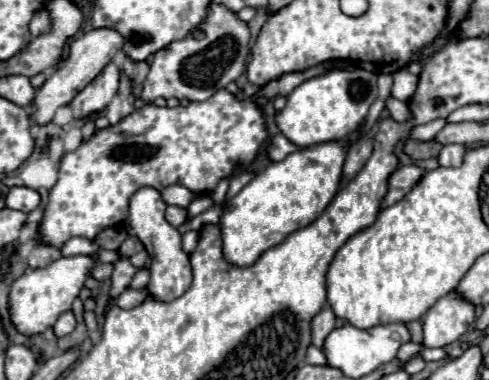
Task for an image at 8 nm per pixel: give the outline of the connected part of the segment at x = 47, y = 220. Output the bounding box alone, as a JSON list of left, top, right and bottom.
[38,63,330,249]

